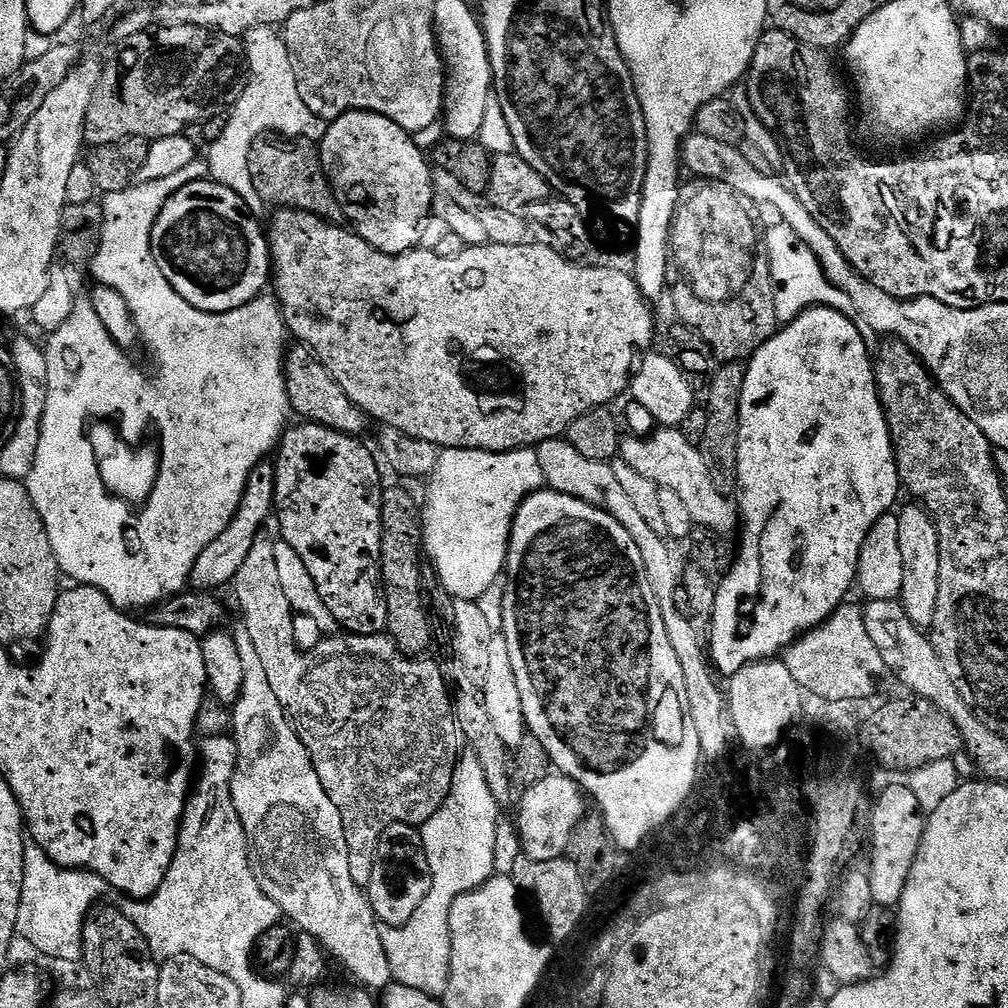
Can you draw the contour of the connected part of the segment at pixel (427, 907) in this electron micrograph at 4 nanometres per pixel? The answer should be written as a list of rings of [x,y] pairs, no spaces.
[[[475,756],[463,757],[466,766],[462,770],[454,770],[452,789],[446,802],[422,826],[422,847],[428,859],[428,872],[432,875],[432,885],[422,898],[422,906],[414,910],[414,914],[401,928],[381,927],[382,946],[388,955],[392,967],[392,979],[395,983],[405,984],[408,988],[422,990],[428,996],[441,997],[448,988],[450,974],[450,958],[452,957],[452,940],[448,937],[448,919],[452,904],[462,894],[480,888],[494,874],[492,866],[496,862],[496,810],[494,796],[484,782],[480,765]]]

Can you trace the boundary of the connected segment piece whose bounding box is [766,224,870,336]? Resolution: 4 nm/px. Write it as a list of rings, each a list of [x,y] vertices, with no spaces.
[[[785,224],[777,225],[766,234],[766,254],[774,286],[772,303],[775,306],[777,323],[785,324],[795,320],[803,310],[818,305],[840,311],[856,326],[859,332],[865,336],[869,335],[868,320],[864,320],[864,316],[860,316],[860,308],[856,308],[856,300],[852,300],[852,292],[848,292],[848,288],[844,288],[844,280],[840,280],[840,284],[834,287],[821,270],[816,255],[800,245],[793,228]]]

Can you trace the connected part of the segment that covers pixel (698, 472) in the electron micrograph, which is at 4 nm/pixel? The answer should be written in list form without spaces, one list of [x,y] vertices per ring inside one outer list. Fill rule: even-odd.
[[[657,427],[643,438],[624,438],[620,441],[619,459],[625,461],[642,476],[654,482],[665,493],[673,492],[684,507],[683,515],[693,525],[709,528],[709,533],[732,532],[738,528],[738,508],[719,492],[717,481],[706,466],[704,456],[697,445],[690,443],[679,427]],[[737,520],[737,524],[736,524]]]

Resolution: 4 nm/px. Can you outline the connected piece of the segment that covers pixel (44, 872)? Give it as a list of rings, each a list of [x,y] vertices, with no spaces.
[[[25,843],[16,936],[24,939],[29,949],[37,948],[44,958],[80,960],[85,916],[99,899],[100,888],[100,877],[87,870],[61,868],[38,845]]]

